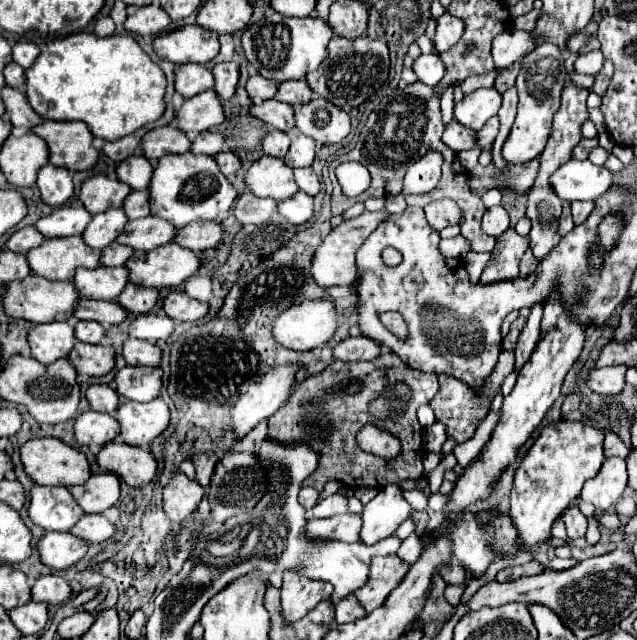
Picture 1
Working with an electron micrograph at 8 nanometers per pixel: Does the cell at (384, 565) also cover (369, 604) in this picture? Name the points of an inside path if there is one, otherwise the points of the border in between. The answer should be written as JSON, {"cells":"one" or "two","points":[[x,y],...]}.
{"cells":"one","points":[[387,587]]}

